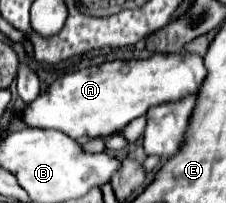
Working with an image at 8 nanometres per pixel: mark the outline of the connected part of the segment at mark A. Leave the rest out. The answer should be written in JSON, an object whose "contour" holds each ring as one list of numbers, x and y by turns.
{"contour":[[152,55,146,61,106,61,96,67,60,75,46,93,40,93,28,103,18,117,28,127,58,129,76,141,108,137,154,105,178,101,188,93,198,93,204,77,206,67,198,55]]}

